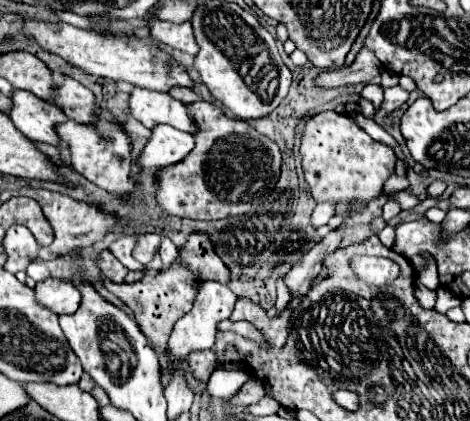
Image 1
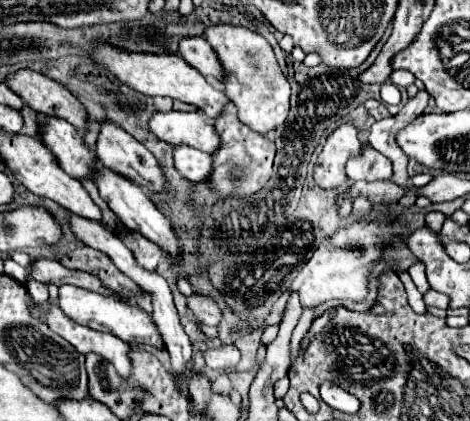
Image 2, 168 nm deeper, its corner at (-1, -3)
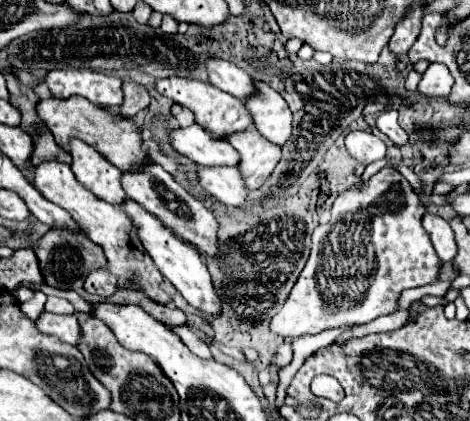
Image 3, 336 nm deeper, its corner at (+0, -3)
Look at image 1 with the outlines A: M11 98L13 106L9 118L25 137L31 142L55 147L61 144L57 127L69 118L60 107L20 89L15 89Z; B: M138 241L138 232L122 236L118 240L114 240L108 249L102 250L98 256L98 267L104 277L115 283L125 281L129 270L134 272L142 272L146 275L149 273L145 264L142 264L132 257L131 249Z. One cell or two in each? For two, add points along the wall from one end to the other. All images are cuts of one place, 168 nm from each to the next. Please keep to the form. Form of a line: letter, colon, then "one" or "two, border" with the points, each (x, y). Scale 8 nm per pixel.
A: one
B: two, border (106, 249), (118, 260), (128, 271)

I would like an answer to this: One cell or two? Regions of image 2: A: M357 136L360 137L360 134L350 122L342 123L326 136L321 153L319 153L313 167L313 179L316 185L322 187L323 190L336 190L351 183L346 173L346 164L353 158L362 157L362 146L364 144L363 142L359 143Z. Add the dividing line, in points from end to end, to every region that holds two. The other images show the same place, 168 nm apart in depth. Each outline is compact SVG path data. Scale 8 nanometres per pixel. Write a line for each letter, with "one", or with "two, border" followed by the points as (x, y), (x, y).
A: one

